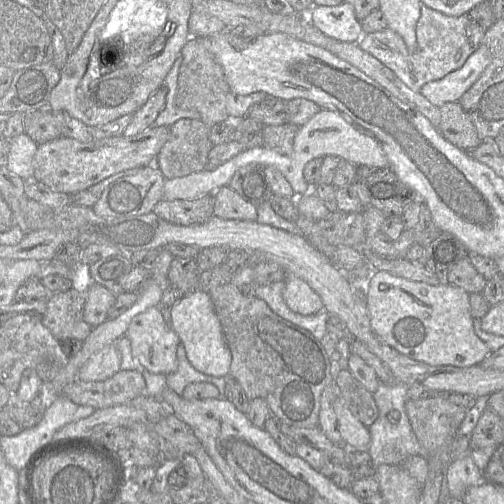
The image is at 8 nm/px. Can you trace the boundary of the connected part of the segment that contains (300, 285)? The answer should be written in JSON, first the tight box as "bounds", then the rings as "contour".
{"bounds":[283,275,324,316],"contour":[[[287,275],[283,298],[295,313],[308,316],[324,311],[321,297],[302,279]]]}

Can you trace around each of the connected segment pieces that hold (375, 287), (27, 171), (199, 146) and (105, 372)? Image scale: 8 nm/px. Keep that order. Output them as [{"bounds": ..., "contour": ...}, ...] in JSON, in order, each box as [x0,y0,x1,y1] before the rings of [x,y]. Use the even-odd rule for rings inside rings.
[{"bounds":[366,271,492,367],"contour":[[[374,271],[366,305],[377,336],[401,354],[431,366],[470,367],[492,353],[474,331],[470,294],[442,281],[438,285],[412,281],[387,271]]]},{"bounds":[7,133,38,181],"contour":[[[26,133],[19,134],[9,140],[10,148],[7,155],[7,166],[24,181],[34,180],[33,159],[38,144]]]},{"bounds":[154,119,212,179],"contour":[[[180,119],[169,127],[169,138],[154,162],[167,179],[184,177],[206,169],[212,144],[209,127],[201,120]]]},{"bounds":[78,344,120,381],"contour":[[[110,344],[94,353],[80,368],[78,380],[104,381],[120,371],[120,353],[116,344]]]}]

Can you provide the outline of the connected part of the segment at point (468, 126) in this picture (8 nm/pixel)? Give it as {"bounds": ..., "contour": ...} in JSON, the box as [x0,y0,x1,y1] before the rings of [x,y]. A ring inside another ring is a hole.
{"bounds":[439,102,482,150],"contour":[[[448,102],[439,107],[439,131],[446,140],[462,150],[477,148],[482,139],[459,102]]]}

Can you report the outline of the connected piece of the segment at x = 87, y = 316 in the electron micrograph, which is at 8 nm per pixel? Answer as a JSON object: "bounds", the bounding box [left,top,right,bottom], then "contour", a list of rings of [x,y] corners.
{"bounds":[84,283,116,328],"contour":[[[93,283],[85,293],[84,321],[93,328],[100,325],[108,319],[115,302],[116,296],[106,287]]]}

